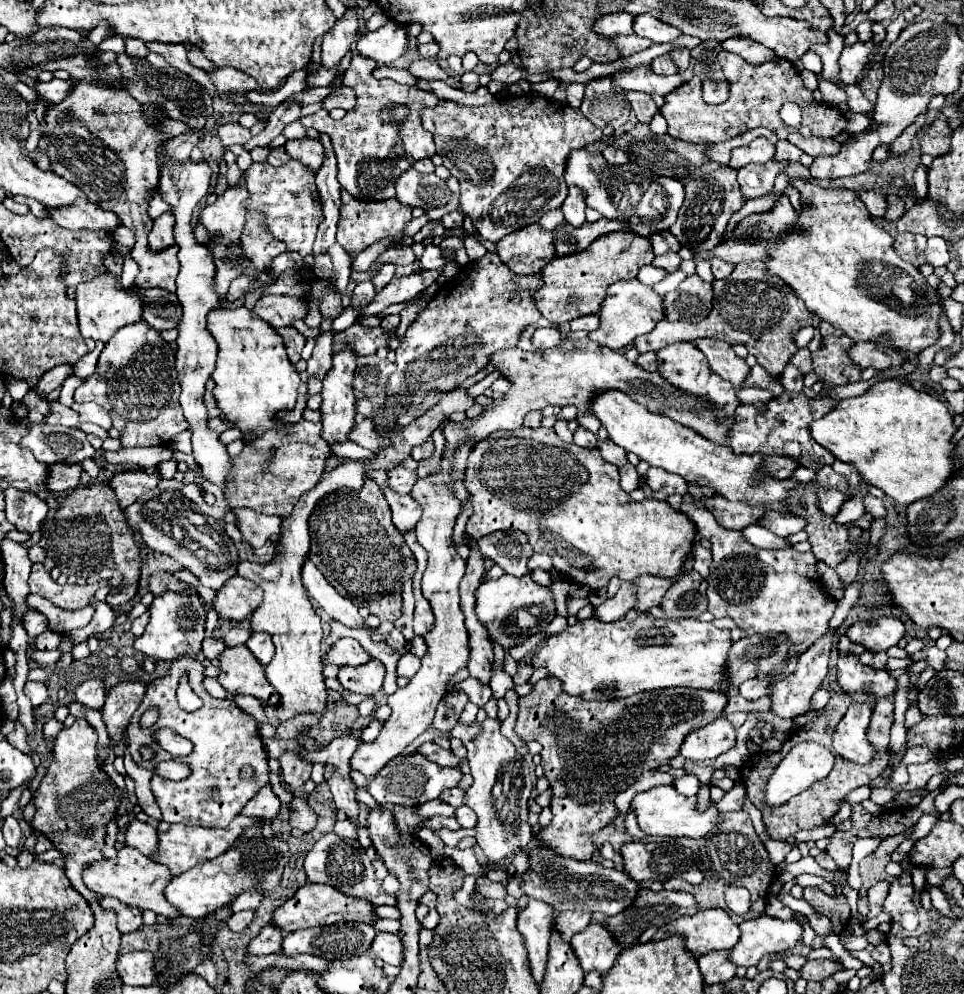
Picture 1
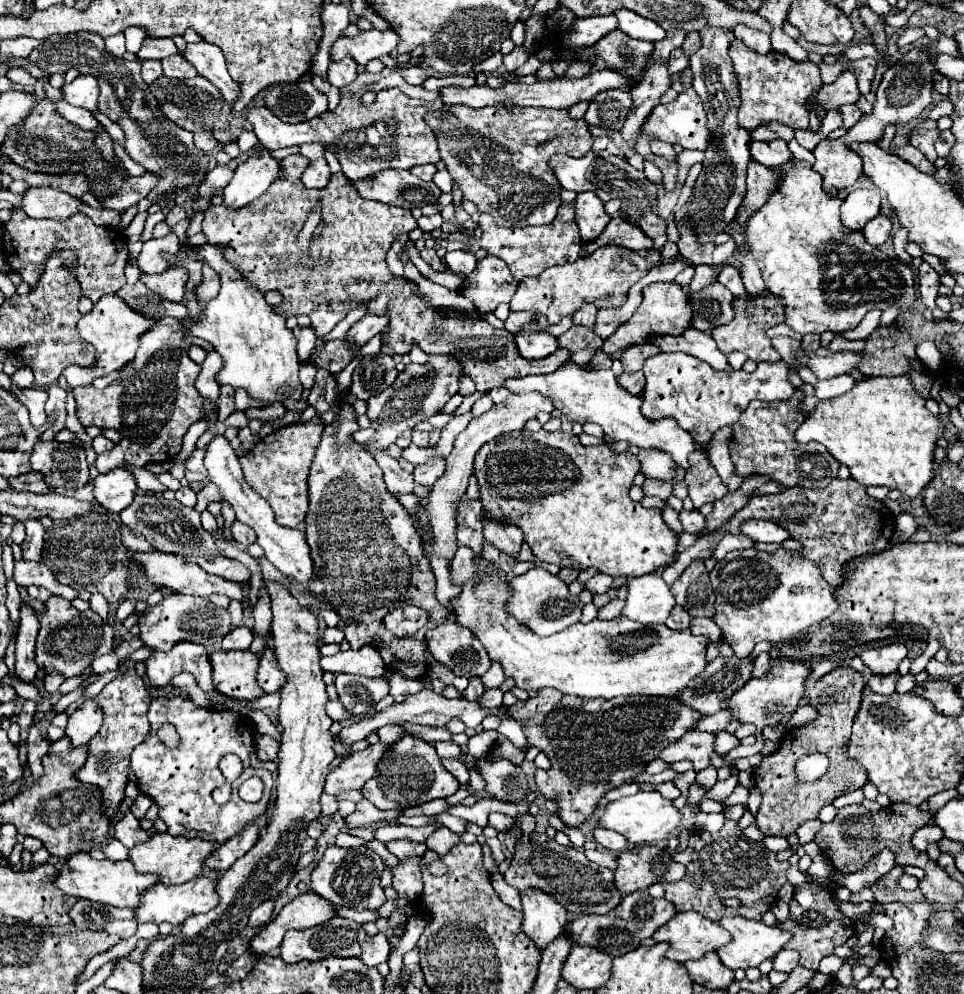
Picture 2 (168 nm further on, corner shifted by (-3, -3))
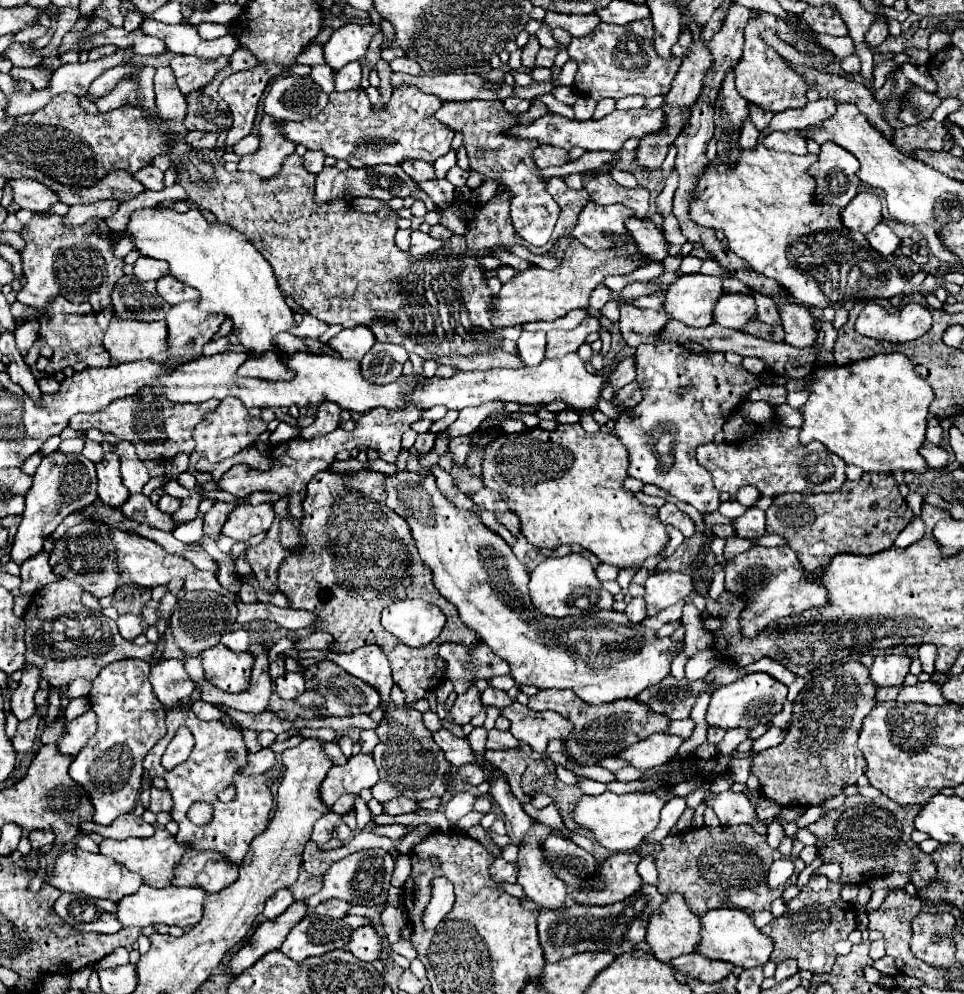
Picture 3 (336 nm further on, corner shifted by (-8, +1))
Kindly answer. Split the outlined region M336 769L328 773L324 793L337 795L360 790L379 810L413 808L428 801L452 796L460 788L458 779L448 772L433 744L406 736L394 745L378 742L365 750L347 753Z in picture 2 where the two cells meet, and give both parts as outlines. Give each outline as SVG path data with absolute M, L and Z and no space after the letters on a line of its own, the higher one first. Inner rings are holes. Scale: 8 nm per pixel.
M406 736L390 746L380 760L377 772L362 788L363 797L379 810L413 808L428 801L452 796L460 788L458 779L448 772L433 744L419 738Z
M378 742L367 746L365 750L347 753L339 766L328 773L323 792L337 795L344 791L362 791L367 780L371 780L377 772L378 763L390 746Z

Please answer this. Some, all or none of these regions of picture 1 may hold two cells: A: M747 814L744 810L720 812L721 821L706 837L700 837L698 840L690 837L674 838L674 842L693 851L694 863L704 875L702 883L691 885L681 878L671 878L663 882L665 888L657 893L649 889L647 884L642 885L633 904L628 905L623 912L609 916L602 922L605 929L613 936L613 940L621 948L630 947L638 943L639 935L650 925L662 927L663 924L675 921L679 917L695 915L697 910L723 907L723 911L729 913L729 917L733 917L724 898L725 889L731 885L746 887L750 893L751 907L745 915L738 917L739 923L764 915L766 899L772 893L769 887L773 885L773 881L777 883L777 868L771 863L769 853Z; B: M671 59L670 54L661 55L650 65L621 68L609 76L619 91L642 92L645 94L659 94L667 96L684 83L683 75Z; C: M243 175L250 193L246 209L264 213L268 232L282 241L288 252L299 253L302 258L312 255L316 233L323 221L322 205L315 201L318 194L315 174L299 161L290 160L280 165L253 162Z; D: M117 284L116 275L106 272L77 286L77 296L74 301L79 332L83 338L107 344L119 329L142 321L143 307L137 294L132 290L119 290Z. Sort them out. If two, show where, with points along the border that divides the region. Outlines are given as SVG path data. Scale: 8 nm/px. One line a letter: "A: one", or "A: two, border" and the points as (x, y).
A: two, border (664, 888), (688, 892), (693, 897), (698, 909)
B: two, border (650, 64), (650, 68), (656, 74), (678, 74)
C: one
D: one

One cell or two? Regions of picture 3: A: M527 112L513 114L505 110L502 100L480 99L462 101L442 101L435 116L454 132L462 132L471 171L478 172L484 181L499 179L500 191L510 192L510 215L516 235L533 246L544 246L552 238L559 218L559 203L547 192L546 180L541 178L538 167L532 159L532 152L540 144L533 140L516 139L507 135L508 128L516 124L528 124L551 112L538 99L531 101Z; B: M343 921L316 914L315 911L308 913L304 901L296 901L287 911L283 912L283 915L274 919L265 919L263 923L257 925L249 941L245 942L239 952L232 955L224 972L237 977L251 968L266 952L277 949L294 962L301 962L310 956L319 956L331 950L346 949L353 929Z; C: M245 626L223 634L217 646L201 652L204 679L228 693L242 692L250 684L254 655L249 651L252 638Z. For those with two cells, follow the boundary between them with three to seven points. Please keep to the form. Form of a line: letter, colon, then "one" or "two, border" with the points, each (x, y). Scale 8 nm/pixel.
A: one
B: two, border (308, 913), (286, 934), (278, 948)
C: two, border (219, 643), (233, 651), (248, 651)

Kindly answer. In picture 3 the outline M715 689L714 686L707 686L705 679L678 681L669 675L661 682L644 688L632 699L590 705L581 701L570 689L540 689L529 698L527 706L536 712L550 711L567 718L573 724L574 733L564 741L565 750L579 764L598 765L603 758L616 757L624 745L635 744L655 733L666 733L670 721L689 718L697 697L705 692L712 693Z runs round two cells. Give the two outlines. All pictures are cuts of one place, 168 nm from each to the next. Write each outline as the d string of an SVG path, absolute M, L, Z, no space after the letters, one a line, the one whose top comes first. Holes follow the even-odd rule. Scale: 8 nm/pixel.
M669 675L657 684L644 688L640 694L634 696L636 703L644 704L644 707L656 715L662 715L669 721L685 720L689 718L697 697L702 693L712 693L716 687L707 686L705 679L690 681L677 680Z
M543 689L529 698L527 706L536 712L555 712L567 718L574 727L570 739L564 741L566 751L579 764L598 765L599 760L616 757L624 745L635 744L655 733L666 733L669 719L656 715L634 698L608 704L590 705L580 700L570 689Z

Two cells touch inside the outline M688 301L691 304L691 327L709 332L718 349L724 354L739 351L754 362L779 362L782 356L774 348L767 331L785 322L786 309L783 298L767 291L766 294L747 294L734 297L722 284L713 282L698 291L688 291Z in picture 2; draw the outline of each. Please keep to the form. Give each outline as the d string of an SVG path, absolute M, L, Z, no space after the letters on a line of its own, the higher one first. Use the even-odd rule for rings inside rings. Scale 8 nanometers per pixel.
M713 282L698 291L688 291L691 304L691 327L709 332L733 320L733 299L722 284Z
M767 291L762 295L747 294L735 297L733 299L733 314L731 322L710 331L712 339L721 352L730 355L731 352L739 351L757 363L782 361L782 356L778 353L777 348L774 348L771 338L767 336L767 331L785 322L786 309L781 296L775 296Z

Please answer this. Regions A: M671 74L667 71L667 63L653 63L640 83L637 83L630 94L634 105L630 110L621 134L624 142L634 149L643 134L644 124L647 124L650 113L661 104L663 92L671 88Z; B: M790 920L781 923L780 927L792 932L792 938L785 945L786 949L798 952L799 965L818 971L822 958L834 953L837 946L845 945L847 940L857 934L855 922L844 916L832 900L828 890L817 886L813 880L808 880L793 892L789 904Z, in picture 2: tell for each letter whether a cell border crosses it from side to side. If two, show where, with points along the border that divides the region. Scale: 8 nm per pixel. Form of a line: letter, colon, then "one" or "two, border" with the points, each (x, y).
A: one
B: one

